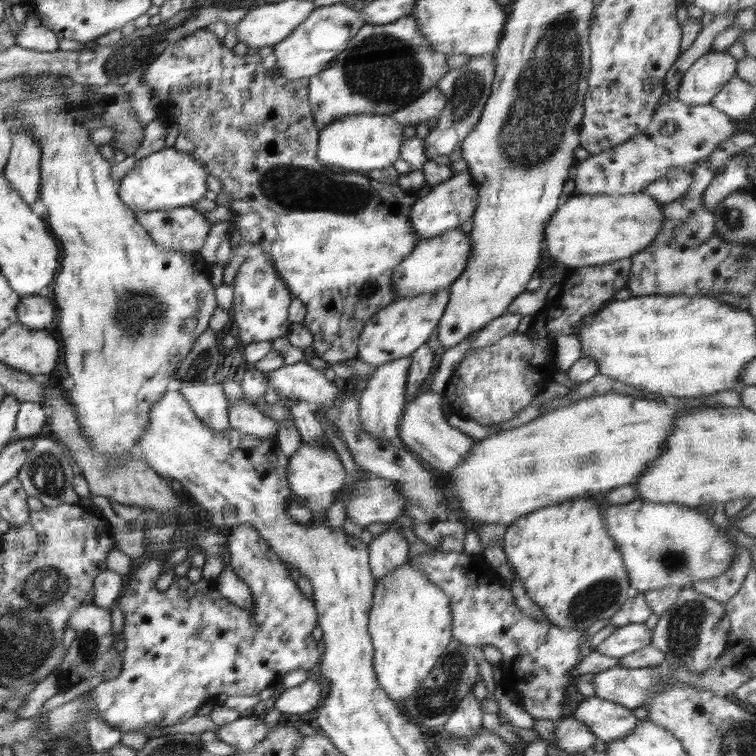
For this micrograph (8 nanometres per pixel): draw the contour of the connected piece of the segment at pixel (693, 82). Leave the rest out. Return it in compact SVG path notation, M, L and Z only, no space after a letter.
M711 50L698 58L684 74L676 92L676 98L688 104L710 103L719 90L736 74L737 61L725 51Z

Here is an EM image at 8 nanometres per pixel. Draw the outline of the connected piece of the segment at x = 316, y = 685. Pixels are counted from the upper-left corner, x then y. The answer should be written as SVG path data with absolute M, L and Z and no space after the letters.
M307 679L305 682L286 690L276 699L274 709L278 709L285 716L303 715L316 709L323 699L322 682L315 679Z

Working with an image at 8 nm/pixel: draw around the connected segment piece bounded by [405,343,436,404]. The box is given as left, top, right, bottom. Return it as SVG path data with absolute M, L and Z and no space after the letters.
M424 343L420 348L410 354L410 357L412 357L412 365L405 388L407 404L410 404L418 394L422 393L422 385L424 382L430 376L436 374L434 356L434 352L432 352L427 343Z

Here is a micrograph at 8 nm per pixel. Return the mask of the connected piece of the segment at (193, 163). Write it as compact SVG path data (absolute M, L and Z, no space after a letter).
M166 147L136 162L136 166L119 182L118 196L126 207L135 212L168 211L176 207L187 207L204 198L204 194L208 192L208 178L210 174L204 163L194 155L182 153L174 147Z

